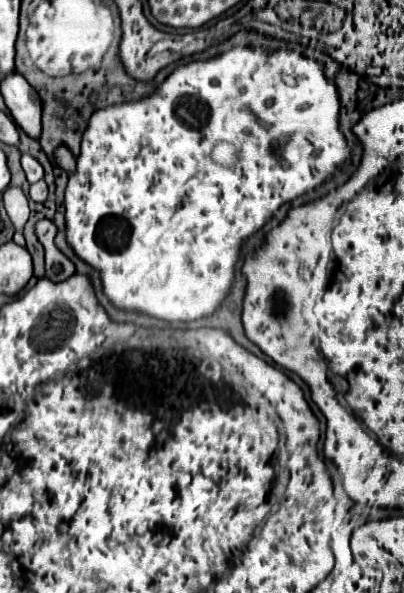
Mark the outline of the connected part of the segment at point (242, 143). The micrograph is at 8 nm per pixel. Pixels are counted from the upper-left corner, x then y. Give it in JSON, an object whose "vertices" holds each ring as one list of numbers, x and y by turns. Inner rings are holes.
{"vertices":[[234,48,218,58,180,66,160,84,156,94,142,100,108,106,92,114,82,138,82,152,76,160,76,174,70,174,68,188,65,190,65,220,68,226,66,238,82,260,100,268,104,292,114,306,124,310,138,310,142,314,166,322,190,322,190,312,192,312,192,320,208,316,228,296,234,276,234,264,238,262,238,252,242,242,254,232,258,232,270,220,274,210,278,210,284,202,290,202,292,198,316,188,326,178,334,176,336,170,348,160,350,146,338,130,338,112,340,112,340,100,336,86,332,84,330,78,324,76,320,64,290,50,266,52,264,48],[218,142,228,142,234,148,238,148,240,156,236,164,212,160,210,154]]}

